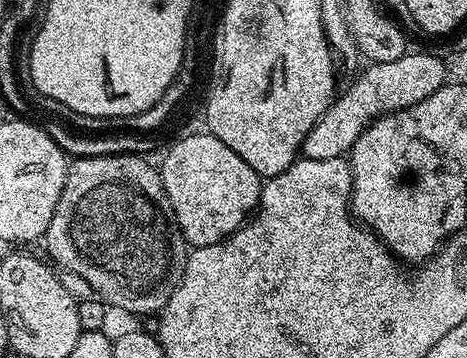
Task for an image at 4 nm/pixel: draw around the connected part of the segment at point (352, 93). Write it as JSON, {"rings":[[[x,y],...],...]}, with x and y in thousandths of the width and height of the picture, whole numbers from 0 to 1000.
{"rings":[[[876,142],[861,165],[842,165],[835,176],[799,170],[777,184],[779,204],[722,268],[709,299],[694,313],[690,332],[664,355],[647,419],[651,439],[664,444],[724,444],[752,430],[767,377],[799,338],[827,316],[850,316],[904,277],[921,277],[959,226],[959,184],[953,162],[931,159],[925,148]]]}

